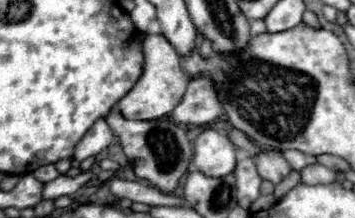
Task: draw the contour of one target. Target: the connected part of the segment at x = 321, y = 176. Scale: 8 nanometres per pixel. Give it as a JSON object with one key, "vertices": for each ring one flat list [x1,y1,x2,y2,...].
{"vertices":[[313,163,315,167,307,165,303,171,301,171,301,183,303,185,319,185,319,183,331,183,335,181,335,171,319,165,319,163]]}

